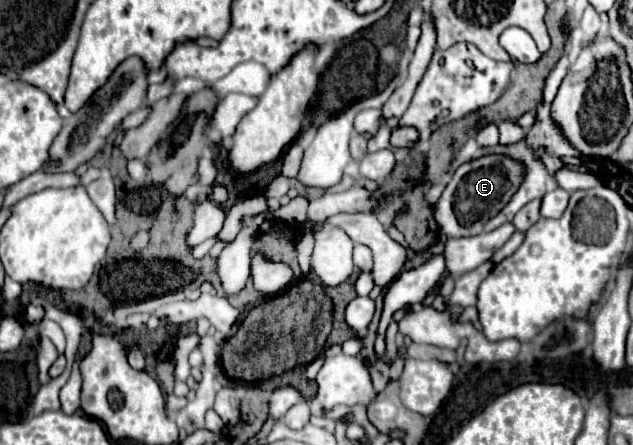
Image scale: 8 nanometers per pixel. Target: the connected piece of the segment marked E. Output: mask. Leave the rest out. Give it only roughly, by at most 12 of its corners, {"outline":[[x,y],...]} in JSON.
{"outline":[[462,165],[436,203],[446,237],[484,229],[516,193],[522,165]]}

